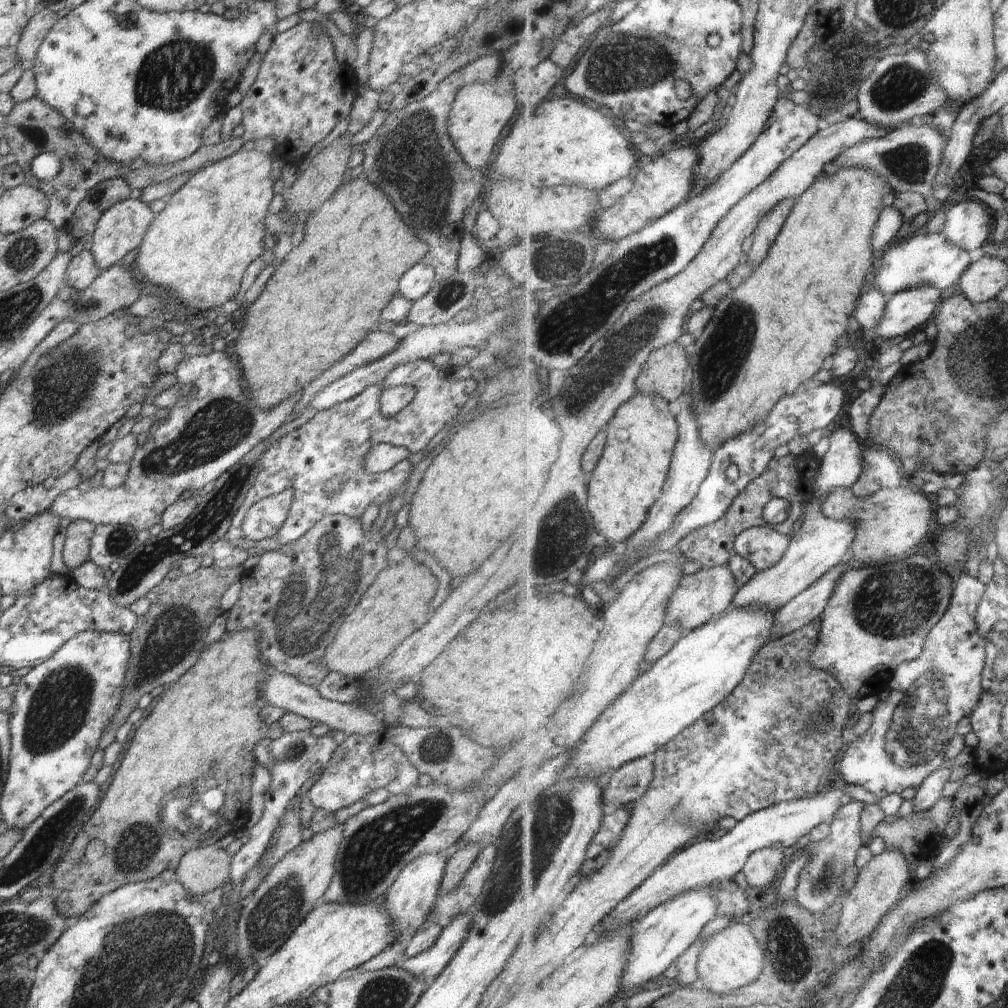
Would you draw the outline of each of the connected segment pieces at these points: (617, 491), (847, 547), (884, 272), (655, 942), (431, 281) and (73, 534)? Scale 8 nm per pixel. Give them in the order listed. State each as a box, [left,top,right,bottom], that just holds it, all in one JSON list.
[[589,392,680,547],[731,498,857,612],[872,230,973,294],[622,887,718,990],[398,261,436,302],[63,520,95,571]]

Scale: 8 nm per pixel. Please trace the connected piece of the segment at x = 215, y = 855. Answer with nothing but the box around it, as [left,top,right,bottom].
[175,845,231,896]

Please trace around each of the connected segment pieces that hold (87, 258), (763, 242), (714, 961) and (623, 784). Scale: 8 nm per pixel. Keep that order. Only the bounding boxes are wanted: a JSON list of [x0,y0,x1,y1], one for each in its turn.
[[65,248,102,292],[749,198,797,269],[700,924,764,994],[604,755,656,807]]

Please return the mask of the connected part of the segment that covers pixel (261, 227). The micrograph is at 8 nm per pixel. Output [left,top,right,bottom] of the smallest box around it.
[133,149,274,312]

